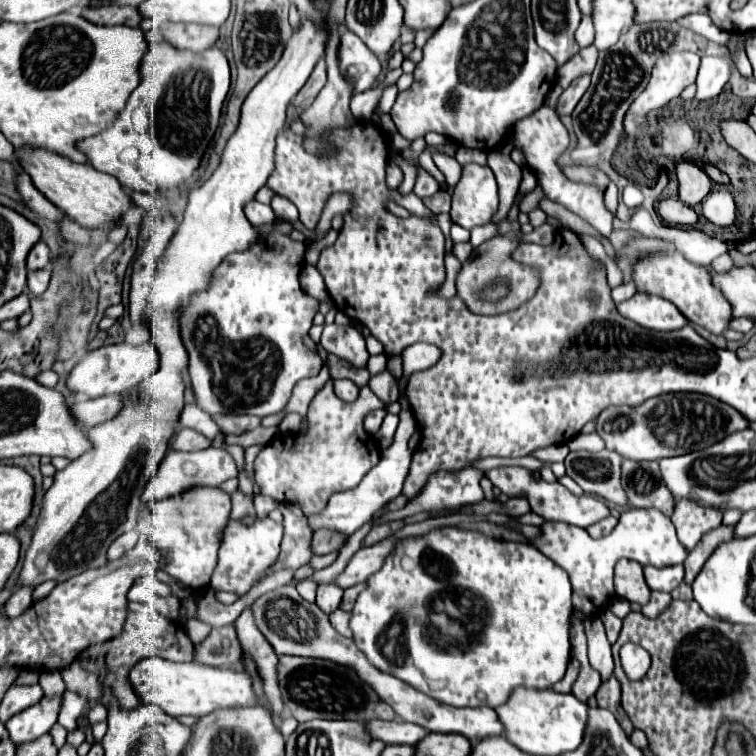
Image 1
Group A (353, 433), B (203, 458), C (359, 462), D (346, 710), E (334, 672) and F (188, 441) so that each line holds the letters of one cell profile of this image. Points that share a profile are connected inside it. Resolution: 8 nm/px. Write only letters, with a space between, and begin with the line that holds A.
A C
B
D E
F

